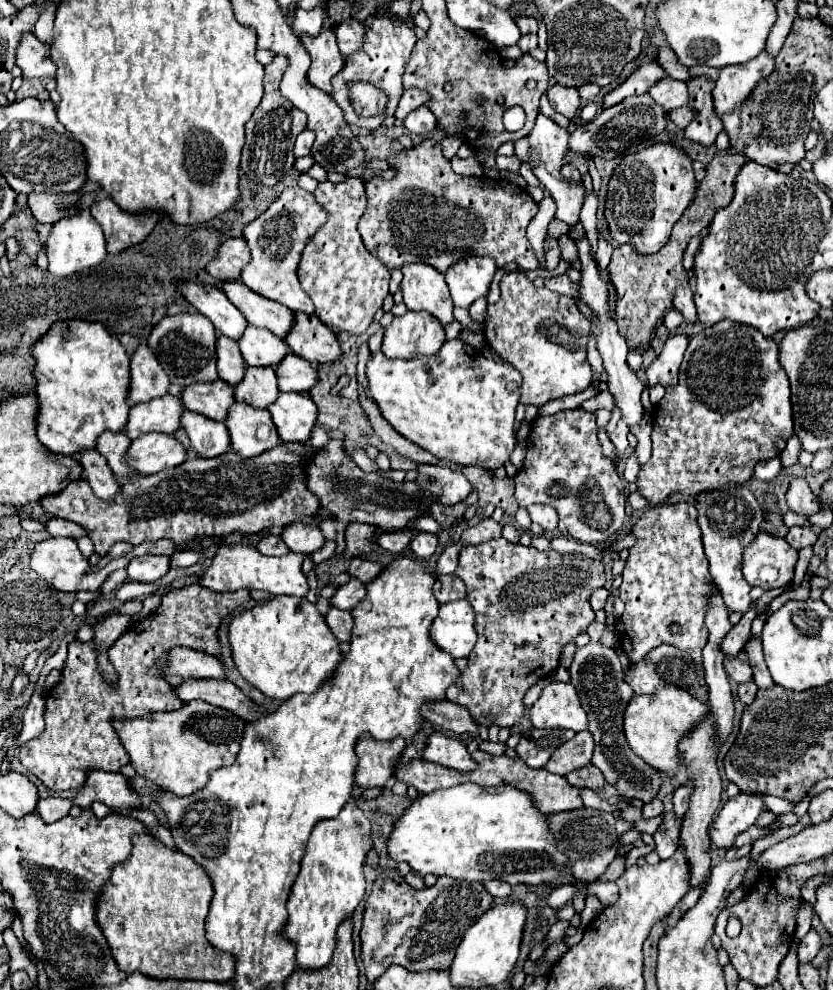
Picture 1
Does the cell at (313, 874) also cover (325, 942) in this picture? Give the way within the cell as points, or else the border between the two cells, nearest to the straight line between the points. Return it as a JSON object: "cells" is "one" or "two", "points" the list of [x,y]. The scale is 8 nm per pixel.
{"cells":"one","points":[[322,930]]}

